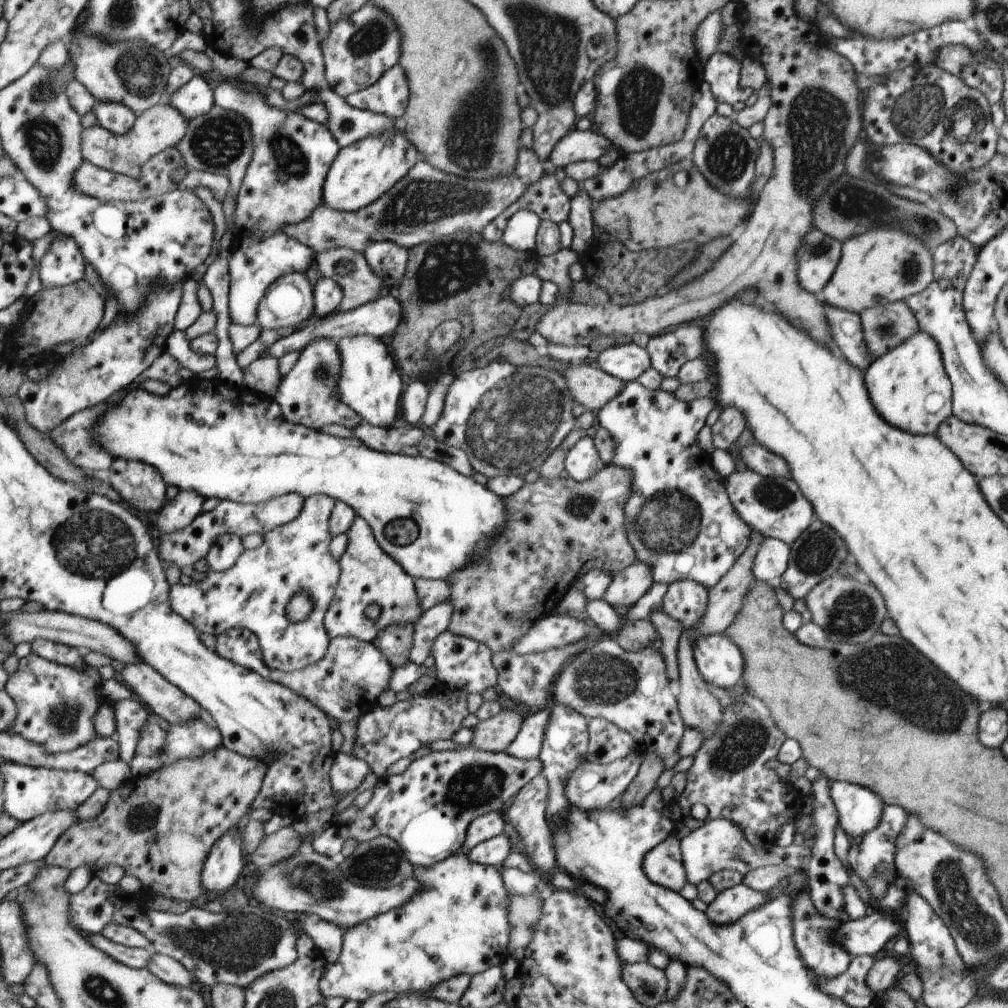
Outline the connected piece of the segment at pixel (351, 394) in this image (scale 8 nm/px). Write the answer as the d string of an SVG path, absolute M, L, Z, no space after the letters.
M357 334L345 336L337 341L343 364L341 380L335 388L335 394L343 404L351 406L363 421L373 426L391 427L393 422L397 422L395 418L399 416L401 378L385 346L379 342L381 339L369 334Z

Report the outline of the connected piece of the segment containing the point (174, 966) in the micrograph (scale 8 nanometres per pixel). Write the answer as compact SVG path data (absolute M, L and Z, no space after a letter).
M156 952L153 955L148 969L163 982L173 986L191 988L191 984L196 982L194 974L188 968L185 968L182 962L161 953Z

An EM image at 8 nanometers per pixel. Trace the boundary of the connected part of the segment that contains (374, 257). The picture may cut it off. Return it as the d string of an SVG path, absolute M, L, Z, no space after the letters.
M381 240L370 243L363 255L373 274L381 280L381 287L388 290L390 286L398 286L407 264L407 250L391 240Z

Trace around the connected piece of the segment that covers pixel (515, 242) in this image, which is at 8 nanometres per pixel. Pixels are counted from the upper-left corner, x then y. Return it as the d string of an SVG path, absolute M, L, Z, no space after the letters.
M517 210L505 222L501 241L517 251L534 251L541 219L529 210Z

